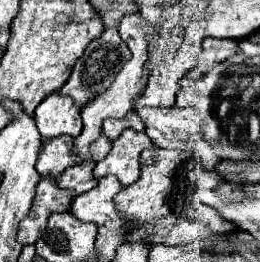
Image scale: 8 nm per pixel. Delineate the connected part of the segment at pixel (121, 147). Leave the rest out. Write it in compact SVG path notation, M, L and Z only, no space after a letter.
M123 130L117 140L113 140L111 152L103 162L95 164L95 176L117 176L123 186L131 186L139 178L139 156L145 148L151 148L153 144L145 134L139 134L135 130Z

